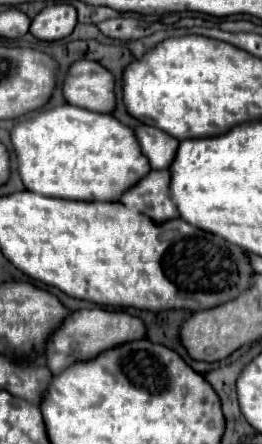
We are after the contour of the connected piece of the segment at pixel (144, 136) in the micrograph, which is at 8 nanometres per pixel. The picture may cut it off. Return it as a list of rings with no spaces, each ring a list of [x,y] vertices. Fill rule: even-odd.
[[[136,126],[134,128],[136,140],[144,152],[144,156],[150,160],[152,170],[164,170],[170,166],[176,150],[178,150],[178,140],[172,138],[170,134],[154,128],[154,126]]]

